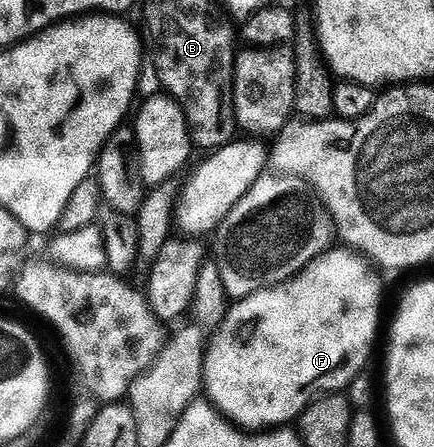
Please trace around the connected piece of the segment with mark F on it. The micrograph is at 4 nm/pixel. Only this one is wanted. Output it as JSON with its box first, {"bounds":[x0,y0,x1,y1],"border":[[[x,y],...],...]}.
{"bounds":[202,250,382,430],"border":[[[331,250],[321,259],[310,264],[293,280],[279,288],[270,288],[267,292],[257,292],[247,300],[239,300],[227,311],[226,319],[216,328],[214,341],[209,341],[205,349],[205,364],[202,370],[204,392],[209,403],[217,409],[231,424],[242,430],[270,430],[275,426],[286,426],[297,421],[308,405],[322,399],[323,396],[341,393],[349,389],[350,384],[363,371],[366,359],[370,356],[370,347],[378,336],[378,315],[382,312],[382,284],[378,281],[379,273],[365,259],[350,250]]]}

